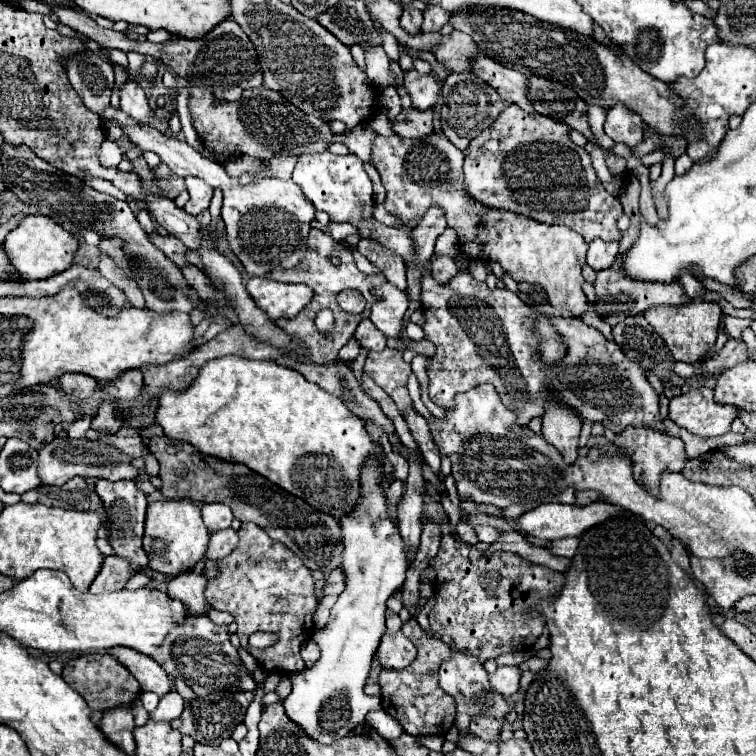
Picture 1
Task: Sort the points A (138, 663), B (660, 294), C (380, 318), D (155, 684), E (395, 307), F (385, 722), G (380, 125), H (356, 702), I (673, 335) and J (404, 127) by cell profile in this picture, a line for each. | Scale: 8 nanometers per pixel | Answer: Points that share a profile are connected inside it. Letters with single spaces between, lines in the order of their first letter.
A D
B
C E
F
G
H
I
J

